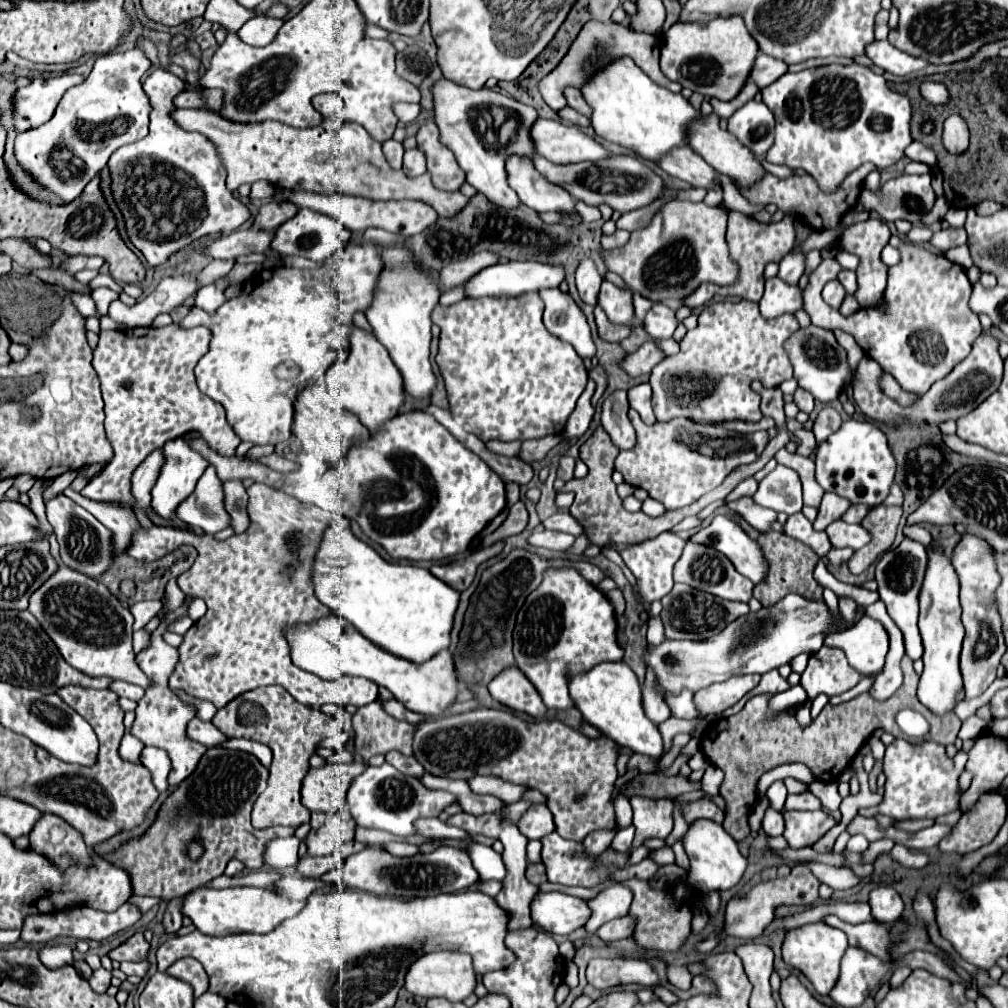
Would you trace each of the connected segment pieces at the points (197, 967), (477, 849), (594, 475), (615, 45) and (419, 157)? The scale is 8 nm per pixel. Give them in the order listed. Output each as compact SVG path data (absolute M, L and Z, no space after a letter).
M191 957L187 959L179 959L173 969L169 971L169 975L175 975L187 983L193 985L195 989L195 997L201 997L203 993L207 993L207 987L209 987L209 977L203 969L203 965Z
M471 845L469 849L469 857L477 869L477 873L481 875L483 881L489 881L489 879L497 879L501 881L501 877L505 875L505 865L501 861L501 855L493 851L493 847L487 847L487 845Z
M597 427L595 433L593 433L593 435L581 445L581 449L579 449L581 461L589 467L589 473L587 473L583 479L571 479L571 481L567 481L567 483L561 487L559 493L567 493L567 491L573 491L573 493L575 493L575 501L573 501L573 505L571 505L569 511L571 511L571 515L579 521L579 525L583 527L583 531L585 531L585 535L587 535L587 539L589 539L591 543L595 543L595 545L599 545L599 547L605 547L607 543L641 543L641 541L647 541L647 539L651 539L651 537L657 537L657 535L663 533L663 531L669 531L671 527L675 527L675 525L677 525L679 521L683 521L685 517L697 515L697 513L699 513L705 505L709 505L711 501L725 499L731 492L731 489L734 489L739 481L752 477L757 471L763 469L763 465L765 465L779 449L783 449L783 447L789 443L789 437L787 437L787 433L785 433L783 429L779 429L779 435L777 435L775 439L771 439L771 441L777 441L777 443L769 443L769 445L765 447L763 455L761 455L755 463L737 467L737 469L733 470L725 478L725 481L723 481L715 491L703 495L703 497L701 497L699 501L695 501L693 505L683 507L683 509L677 509L677 511L667 511L667 513L663 513L661 517L647 517L645 513L627 513L627 511L621 507L621 499L619 499L619 495L617 495L615 483L613 483L613 479L611 479L613 461L615 461L615 457L619 455L619 451L615 451L615 447L611 445L611 439L607 437L607 433L603 433L603 429Z
M589 21L585 23L585 27L581 29L579 37L575 39L573 47L569 49L569 53L563 57L563 61L559 63L559 67L555 71L551 71L545 79L541 79L539 83L539 91L545 99L545 103L551 107L551 109L559 109L559 107L565 107L567 101L563 97L563 89L567 85L575 85L577 89L587 81L587 77L591 77L597 69L609 65L611 61L615 61L617 57L631 57L637 67L651 79L655 81L657 85L673 91L673 93L679 93L681 91L681 85L667 79L661 69L659 69L659 49L661 49L661 39L655 37L655 35L647 35L647 33L637 33L637 31L631 31L627 27L627 23L621 23L621 25L615 25L613 21L609 23L599 23L599 21Z
M411 149L405 153L403 157L403 173L407 177L417 177L417 175L423 175L427 169L425 169L425 157L423 153L419 153L419 149Z

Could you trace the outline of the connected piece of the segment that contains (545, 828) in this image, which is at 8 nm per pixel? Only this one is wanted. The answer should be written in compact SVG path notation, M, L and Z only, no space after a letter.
M545 803L531 805L531 809L527 809L527 811L521 815L517 827L519 827L519 831L521 831L527 839L543 839L545 835L549 835L551 831L555 831L551 811L547 809Z

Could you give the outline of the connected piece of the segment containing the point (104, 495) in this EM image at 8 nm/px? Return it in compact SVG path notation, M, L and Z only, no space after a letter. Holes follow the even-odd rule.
M175 323L161 329L135 327L125 331L101 331L99 345L93 351L93 367L101 381L107 415L105 431L115 455L105 469L85 485L81 491L83 497L103 503L125 503L133 509L133 471L149 453L191 431L201 433L209 447L219 455L235 457L241 439L227 423L225 409L199 391L193 373L197 361L209 351L209 341L211 331L207 327L181 329ZM125 381L133 383L131 389L123 389Z

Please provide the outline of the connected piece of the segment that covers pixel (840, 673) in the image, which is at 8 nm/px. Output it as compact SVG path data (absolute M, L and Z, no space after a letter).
M823 645L819 653L809 657L807 669L801 673L801 687L809 699L817 695L839 695L861 681L861 675L847 663L845 653L835 647Z

